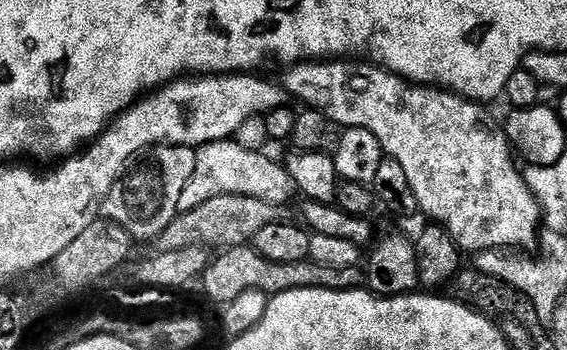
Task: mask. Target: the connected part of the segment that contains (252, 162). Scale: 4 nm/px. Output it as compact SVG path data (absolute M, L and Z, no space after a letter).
M234 139L214 141L208 145L198 146L193 167L193 179L185 183L185 191L181 191L179 212L193 211L193 207L201 207L201 203L209 203L217 195L226 193L246 193L257 199L287 203L297 190L289 175L286 164L274 161L263 151L245 151Z

